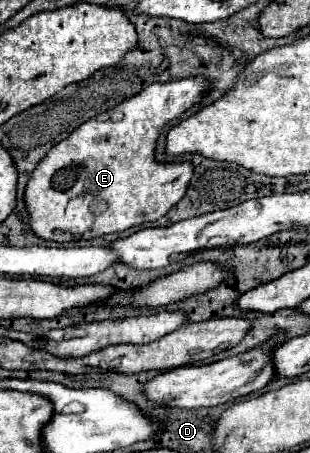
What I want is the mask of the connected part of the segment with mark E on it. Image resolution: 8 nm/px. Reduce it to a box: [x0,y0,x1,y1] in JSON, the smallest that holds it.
[23,77,211,243]

